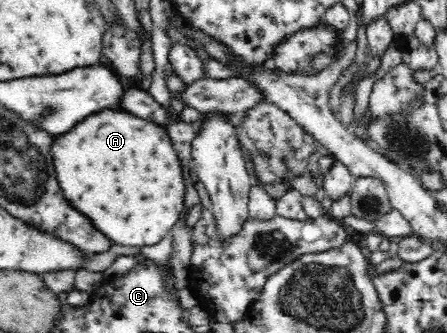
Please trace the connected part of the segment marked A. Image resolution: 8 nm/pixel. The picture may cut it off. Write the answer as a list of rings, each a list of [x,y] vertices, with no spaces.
[[[105,109],[51,144],[63,198],[121,246],[153,246],[178,222],[184,207],[183,171],[168,131],[125,111]]]

